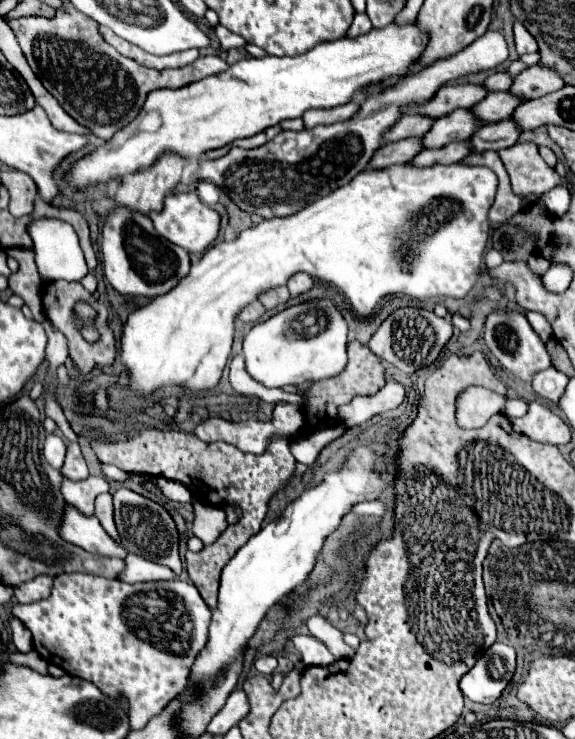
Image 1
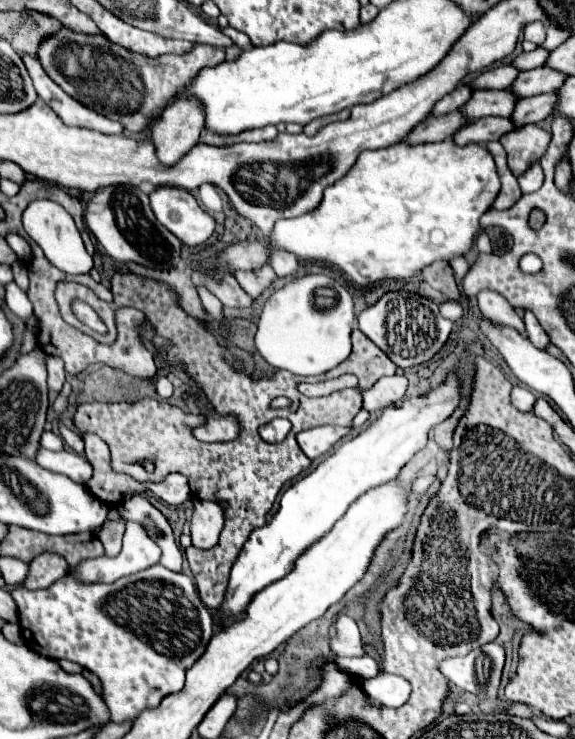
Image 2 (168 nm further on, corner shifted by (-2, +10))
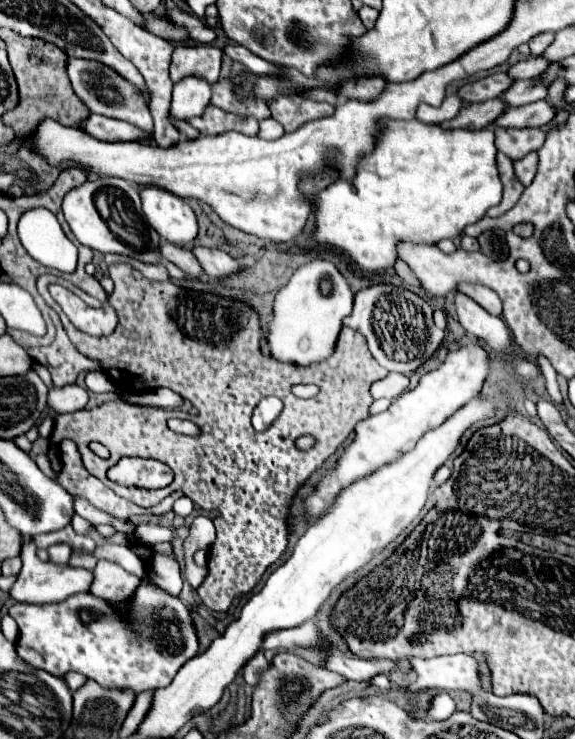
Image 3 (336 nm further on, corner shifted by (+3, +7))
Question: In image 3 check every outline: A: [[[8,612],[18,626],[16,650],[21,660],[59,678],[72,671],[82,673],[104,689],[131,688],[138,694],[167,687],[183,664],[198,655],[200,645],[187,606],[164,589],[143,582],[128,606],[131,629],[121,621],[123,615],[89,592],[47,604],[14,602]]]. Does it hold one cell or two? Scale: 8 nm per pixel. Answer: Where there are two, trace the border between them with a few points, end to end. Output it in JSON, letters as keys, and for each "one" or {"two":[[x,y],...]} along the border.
{"A":"one"}

